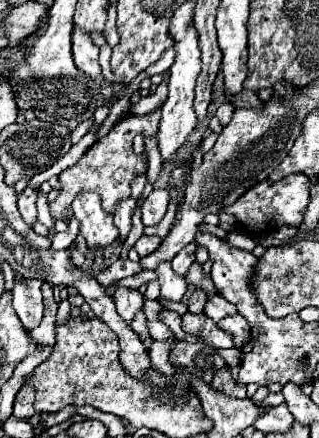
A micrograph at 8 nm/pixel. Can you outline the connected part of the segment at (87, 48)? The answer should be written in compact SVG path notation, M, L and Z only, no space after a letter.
M73 29L71 35L71 45L73 45L73 57L75 57L75 65L79 71L87 73L89 77L99 77L101 75L101 67L99 67L99 47L91 41L91 37L87 37L87 33L79 33L79 29Z

